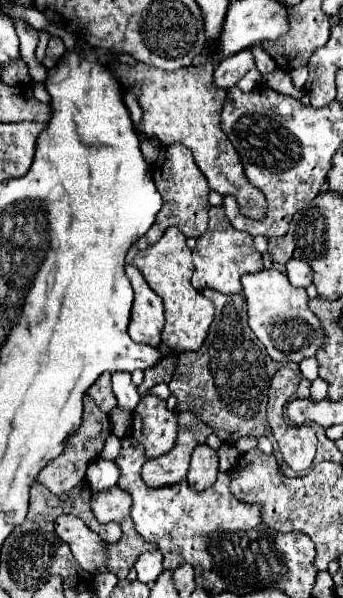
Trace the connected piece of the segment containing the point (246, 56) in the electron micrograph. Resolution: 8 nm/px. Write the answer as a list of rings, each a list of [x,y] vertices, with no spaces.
[[[240,51],[240,55],[232,55],[232,59],[224,59],[224,63],[214,69],[214,85],[228,91],[234,87],[250,69],[254,67],[252,51]]]

